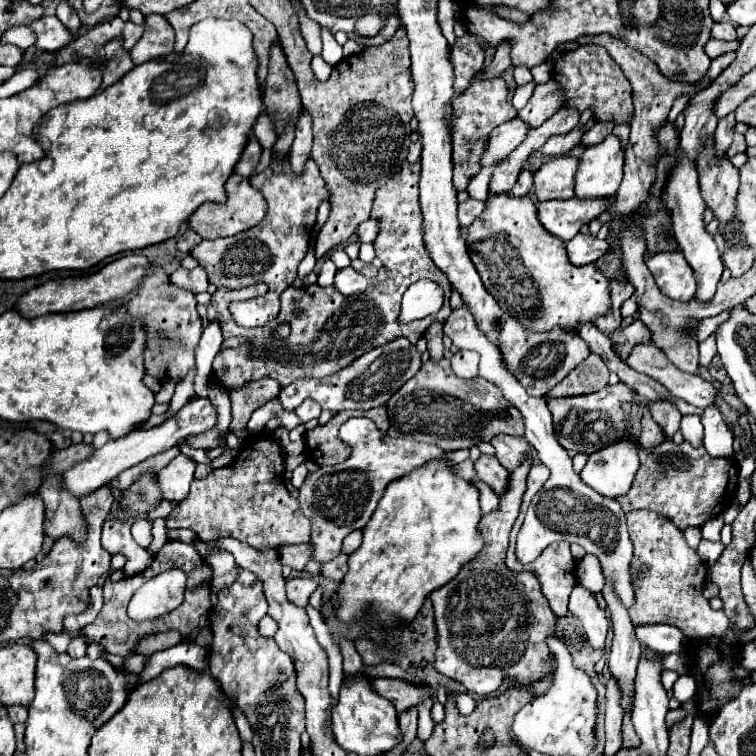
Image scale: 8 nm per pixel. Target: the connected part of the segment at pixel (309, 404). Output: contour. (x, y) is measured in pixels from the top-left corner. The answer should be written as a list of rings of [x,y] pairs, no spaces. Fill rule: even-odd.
[[[304,399],[304,403],[302,403],[302,407],[296,407],[296,415],[300,417],[300,421],[302,423],[306,423],[306,421],[310,421],[310,419],[316,419],[318,415],[320,415],[320,405],[314,401],[314,399]]]

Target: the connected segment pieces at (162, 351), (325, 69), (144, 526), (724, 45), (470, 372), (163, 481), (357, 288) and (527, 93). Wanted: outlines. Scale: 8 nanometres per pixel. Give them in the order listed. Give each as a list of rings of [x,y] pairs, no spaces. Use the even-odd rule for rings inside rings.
[[[154,269],[142,279],[136,295],[126,299],[120,307],[124,307],[128,315],[140,319],[148,335],[148,345],[144,349],[146,373],[156,379],[182,383],[188,371],[196,367],[194,349],[198,347],[202,335],[202,319],[196,311],[194,293],[172,285],[164,269]]]
[[[316,55],[316,57],[312,59],[312,71],[316,73],[316,77],[318,77],[320,81],[326,81],[328,75],[330,75],[330,71],[332,71],[332,65],[326,63],[320,55]]]
[[[134,521],[132,523],[132,537],[138,545],[148,547],[152,543],[152,521]]]
[[[709,39],[708,43],[706,43],[706,53],[710,55],[710,59],[714,59],[714,57],[718,57],[718,55],[722,55],[722,53],[728,53],[728,51],[736,51],[740,46],[740,40],[734,41],[723,41],[717,39]]]
[[[458,351],[452,355],[452,371],[462,379],[474,379],[478,375],[476,351]]]
[[[178,455],[162,471],[156,473],[156,483],[166,501],[182,501],[188,495],[196,461]]]
[[[346,267],[346,269],[340,269],[336,273],[336,281],[334,281],[334,287],[342,293],[342,295],[354,295],[354,293],[360,293],[360,291],[366,291],[370,287],[378,287],[384,277],[388,277],[388,271],[384,267],[380,267],[380,271],[374,275],[374,277],[366,277],[362,275],[360,271],[352,269],[352,267]]]
[[[526,83],[522,87],[516,87],[514,91],[514,97],[512,97],[512,105],[520,111],[520,107],[524,107],[524,103],[528,103],[528,99],[532,97],[532,91],[534,91],[536,83]]]

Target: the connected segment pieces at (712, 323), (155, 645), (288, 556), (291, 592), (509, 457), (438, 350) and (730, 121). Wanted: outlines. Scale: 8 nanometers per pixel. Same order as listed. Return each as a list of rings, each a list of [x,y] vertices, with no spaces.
[[[722,311],[720,315],[714,315],[714,317],[708,317],[708,319],[702,319],[700,329],[698,329],[698,333],[696,333],[696,339],[698,339],[698,341],[704,341],[708,335],[714,333],[716,327],[720,327],[720,323],[724,323],[724,319],[728,319],[728,311]]]
[[[170,630],[164,633],[158,633],[150,637],[142,639],[138,643],[138,647],[134,650],[134,654],[143,654],[146,656],[160,650],[170,648],[183,640],[179,631]]]
[[[302,543],[302,545],[282,545],[278,547],[282,563],[290,565],[292,569],[304,571],[308,561],[312,561],[312,545],[310,543]]]
[[[290,579],[286,583],[286,593],[288,593],[288,599],[298,605],[298,607],[306,607],[308,605],[308,599],[310,595],[316,591],[316,583],[312,579]]]
[[[496,435],[492,439],[492,445],[496,449],[496,459],[506,467],[506,469],[516,469],[520,463],[528,457],[532,457],[530,443],[524,437],[512,437],[512,435]]]
[[[432,323],[428,327],[428,331],[424,333],[426,341],[428,341],[428,349],[430,349],[430,357],[432,359],[442,359],[442,323]]]
[[[734,113],[732,115],[726,115],[724,119],[718,121],[718,127],[714,131],[714,135],[716,135],[716,155],[724,155],[726,149],[730,147],[732,133],[734,133],[734,125],[736,125]]]

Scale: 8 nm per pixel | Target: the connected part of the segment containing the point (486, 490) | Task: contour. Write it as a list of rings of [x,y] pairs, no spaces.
[[[472,479],[472,483],[480,491],[480,507],[482,507],[482,513],[488,515],[492,511],[498,511],[500,509],[500,497],[486,483],[482,483],[480,479]]]

